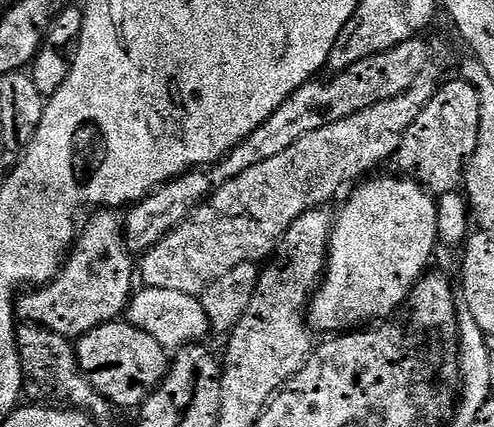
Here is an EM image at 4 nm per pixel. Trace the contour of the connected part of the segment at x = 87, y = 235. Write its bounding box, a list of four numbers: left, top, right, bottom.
[16,207,134,339]

